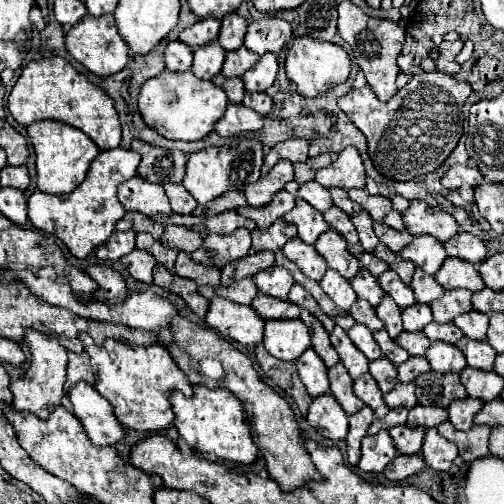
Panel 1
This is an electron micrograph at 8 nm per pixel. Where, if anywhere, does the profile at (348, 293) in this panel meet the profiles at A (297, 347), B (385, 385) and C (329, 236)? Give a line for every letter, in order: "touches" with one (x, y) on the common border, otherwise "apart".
A: apart
B: apart
C: touches (339, 273)

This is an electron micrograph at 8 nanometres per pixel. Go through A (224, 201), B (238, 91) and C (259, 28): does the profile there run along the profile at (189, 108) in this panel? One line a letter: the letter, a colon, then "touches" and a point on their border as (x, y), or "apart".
A: apart
B: touches (221, 89)
C: apart

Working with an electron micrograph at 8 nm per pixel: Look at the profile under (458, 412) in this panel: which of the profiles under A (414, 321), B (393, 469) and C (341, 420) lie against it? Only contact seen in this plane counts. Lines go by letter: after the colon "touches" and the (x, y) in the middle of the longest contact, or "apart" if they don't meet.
A: apart
B: apart
C: apart

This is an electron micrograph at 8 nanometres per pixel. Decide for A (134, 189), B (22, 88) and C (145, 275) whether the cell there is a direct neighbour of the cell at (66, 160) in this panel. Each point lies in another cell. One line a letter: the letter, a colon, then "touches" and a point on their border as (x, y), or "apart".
A: apart
B: touches (69, 125)
C: apart

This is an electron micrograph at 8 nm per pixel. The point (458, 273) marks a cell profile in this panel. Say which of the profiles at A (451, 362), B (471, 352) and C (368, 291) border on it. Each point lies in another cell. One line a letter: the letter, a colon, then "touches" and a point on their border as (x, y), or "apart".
A: apart
B: apart
C: apart

